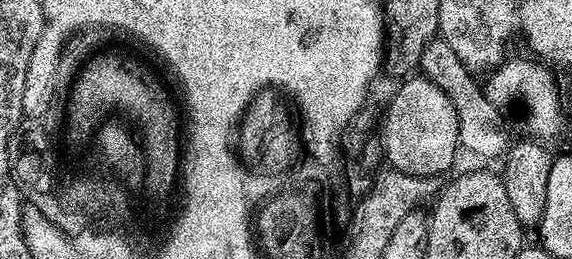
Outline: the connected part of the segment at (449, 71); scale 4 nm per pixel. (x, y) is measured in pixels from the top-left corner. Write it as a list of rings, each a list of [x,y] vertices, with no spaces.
[[[434,40],[424,49],[424,55],[420,57],[419,69],[423,77],[429,78],[454,104],[458,112],[458,124],[460,125],[460,136],[462,139],[463,149],[469,150],[472,154],[477,154],[480,158],[497,158],[503,159],[510,149],[508,142],[508,126],[505,115],[500,111],[491,100],[488,99],[485,87],[475,82],[473,71],[468,70],[454,56],[454,48],[446,44],[443,40]]]

